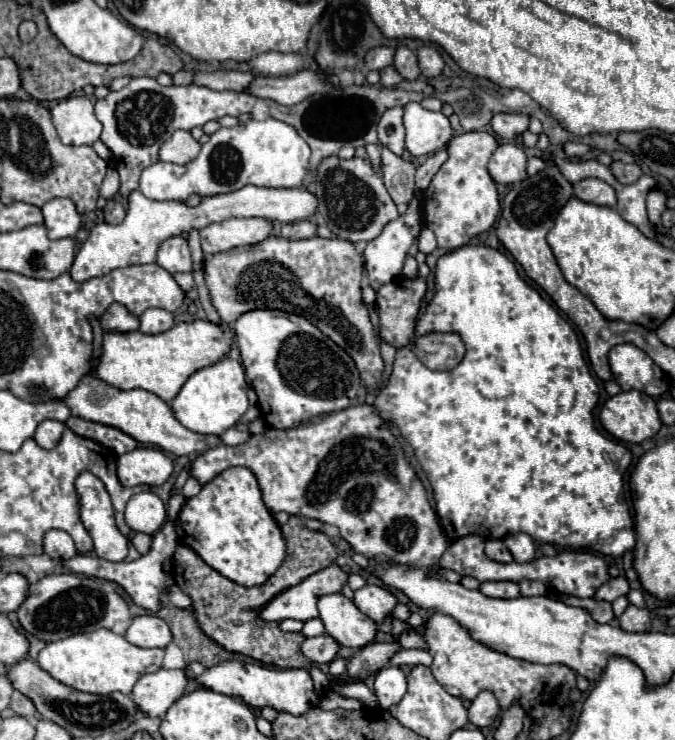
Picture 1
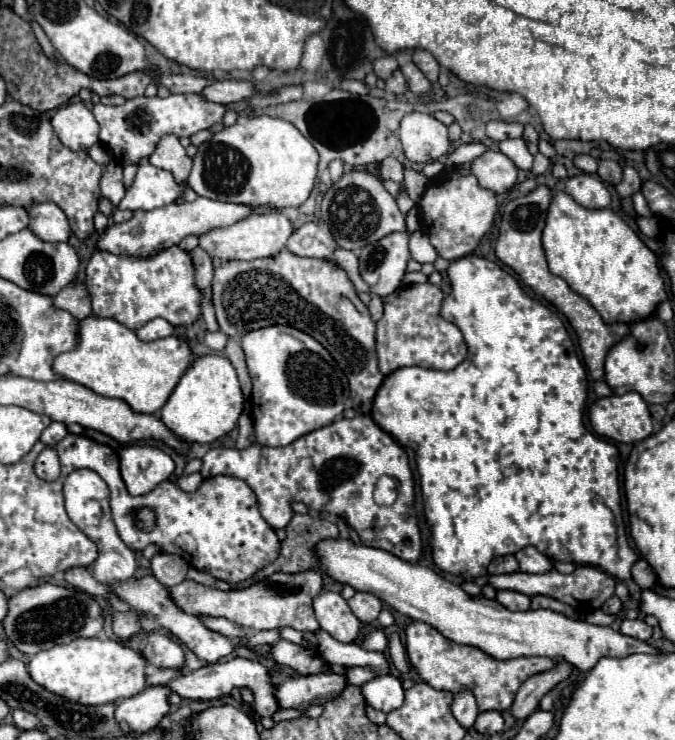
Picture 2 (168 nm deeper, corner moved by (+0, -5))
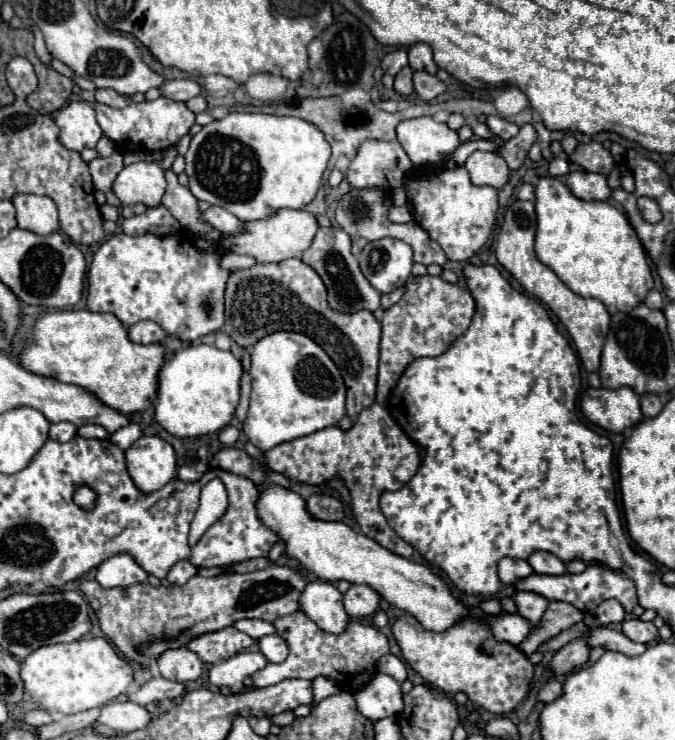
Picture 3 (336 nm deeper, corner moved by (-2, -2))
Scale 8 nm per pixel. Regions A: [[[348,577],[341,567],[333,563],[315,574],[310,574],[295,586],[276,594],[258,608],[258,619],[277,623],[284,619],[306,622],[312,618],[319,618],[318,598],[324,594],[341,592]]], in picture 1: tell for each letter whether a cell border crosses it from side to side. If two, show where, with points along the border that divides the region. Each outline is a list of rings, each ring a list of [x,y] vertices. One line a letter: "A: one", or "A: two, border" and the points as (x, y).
A: one

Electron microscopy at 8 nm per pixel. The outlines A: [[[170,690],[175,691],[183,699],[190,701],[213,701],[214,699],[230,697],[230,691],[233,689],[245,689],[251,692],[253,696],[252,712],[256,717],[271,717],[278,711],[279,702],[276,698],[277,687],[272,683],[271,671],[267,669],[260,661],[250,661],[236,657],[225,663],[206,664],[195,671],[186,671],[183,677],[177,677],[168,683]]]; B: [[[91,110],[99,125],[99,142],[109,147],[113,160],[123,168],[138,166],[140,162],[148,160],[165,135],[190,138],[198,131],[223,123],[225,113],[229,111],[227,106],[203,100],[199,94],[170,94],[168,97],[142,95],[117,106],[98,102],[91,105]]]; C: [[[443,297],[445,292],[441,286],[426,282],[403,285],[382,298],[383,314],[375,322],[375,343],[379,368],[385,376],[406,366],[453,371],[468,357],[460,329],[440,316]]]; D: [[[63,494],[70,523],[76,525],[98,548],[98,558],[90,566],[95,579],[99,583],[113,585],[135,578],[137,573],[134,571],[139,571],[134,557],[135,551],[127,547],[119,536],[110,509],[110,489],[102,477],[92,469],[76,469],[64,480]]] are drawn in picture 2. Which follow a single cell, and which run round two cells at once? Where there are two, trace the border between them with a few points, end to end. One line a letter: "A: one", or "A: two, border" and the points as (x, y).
A: one
B: one
C: one
D: one

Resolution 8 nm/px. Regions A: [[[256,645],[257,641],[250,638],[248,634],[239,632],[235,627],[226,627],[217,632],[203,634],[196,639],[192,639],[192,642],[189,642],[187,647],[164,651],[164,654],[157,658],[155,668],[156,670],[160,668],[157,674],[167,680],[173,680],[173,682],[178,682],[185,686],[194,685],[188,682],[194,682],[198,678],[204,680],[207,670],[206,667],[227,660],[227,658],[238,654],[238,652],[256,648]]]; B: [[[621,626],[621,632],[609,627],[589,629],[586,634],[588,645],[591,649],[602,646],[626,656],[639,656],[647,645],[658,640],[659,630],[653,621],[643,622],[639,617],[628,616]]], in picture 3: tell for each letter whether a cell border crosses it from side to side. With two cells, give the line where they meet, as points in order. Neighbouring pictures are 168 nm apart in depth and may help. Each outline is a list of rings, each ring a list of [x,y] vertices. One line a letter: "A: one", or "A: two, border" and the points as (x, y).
A: two, border (186, 647), (193, 651), (206, 666)
B: two, border (623, 631), (628, 637), (636, 642), (641, 642), (645, 646)

